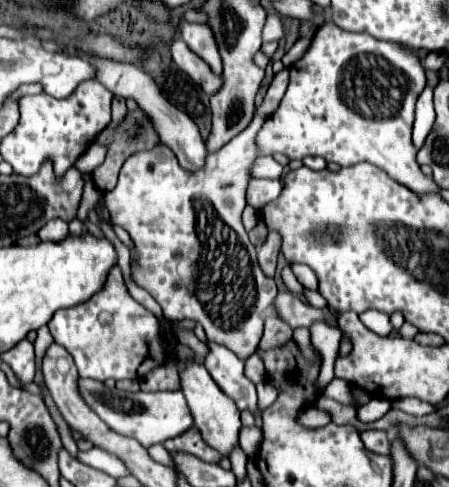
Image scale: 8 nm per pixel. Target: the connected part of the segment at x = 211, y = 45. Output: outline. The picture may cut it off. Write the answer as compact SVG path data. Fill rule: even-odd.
M183 17L179 21L179 25L181 25L181 37L187 43L187 47L193 53L197 53L199 57L203 57L203 61L207 61L215 73L221 73L221 69L223 69L221 55L219 55L211 27L199 25L199 23L189 23Z

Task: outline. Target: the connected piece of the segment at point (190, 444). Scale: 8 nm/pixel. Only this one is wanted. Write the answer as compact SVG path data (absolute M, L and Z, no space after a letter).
M195 425L189 427L183 435L165 441L163 447L165 447L167 451L171 451L171 453L173 453L173 451L187 451L187 453L191 453L191 455L195 455L195 457L199 457L199 459L203 459L203 461L207 461L207 463L219 463L219 461L223 459L223 455L221 455L217 449L211 449L211 447L203 441L203 437L201 437L199 429L195 429Z

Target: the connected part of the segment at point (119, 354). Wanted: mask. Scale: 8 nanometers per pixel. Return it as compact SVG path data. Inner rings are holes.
M119 265L111 267L105 285L89 301L59 309L59 345L75 359L79 377L141 379L151 369L145 365L151 339L159 339L157 317L129 295Z

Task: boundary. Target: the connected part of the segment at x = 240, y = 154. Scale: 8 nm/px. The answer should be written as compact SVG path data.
M285 68L285 71L275 75L265 101L251 125L237 137L233 137L225 147L209 153L201 169L183 169L175 153L167 149L167 145L159 143L151 151L139 151L131 155L119 173L117 187L105 193L105 207L111 213L111 221L131 235L139 253L137 267L133 269L133 279L155 297L169 321L199 321L209 341L225 345L243 361L251 357L251 353L255 353L259 345L259 339L263 335L263 321L267 317L267 309L273 305L277 287L273 279L263 277L263 271L259 271L257 251L251 245L247 231L243 229L241 213L245 209L247 181L251 179L249 167L257 159L255 135L259 133L265 115L271 115L271 111L277 109L277 103L283 98L288 83L289 69Z

